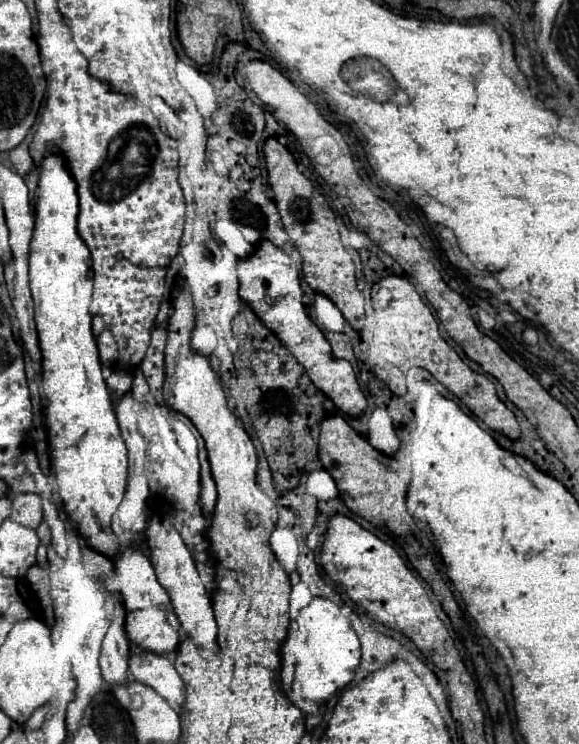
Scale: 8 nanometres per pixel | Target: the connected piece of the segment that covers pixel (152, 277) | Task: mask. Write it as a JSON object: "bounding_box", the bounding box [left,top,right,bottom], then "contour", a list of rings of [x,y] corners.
{"bounding_box":[90,258,168,364],"contour":[[[120,258],[118,264],[94,278],[94,300],[90,312],[104,318],[106,328],[114,334],[120,356],[124,364],[138,364],[148,348],[150,330],[156,318],[158,308],[162,306],[168,290],[166,270],[164,268],[146,268],[130,264],[126,258]]]}

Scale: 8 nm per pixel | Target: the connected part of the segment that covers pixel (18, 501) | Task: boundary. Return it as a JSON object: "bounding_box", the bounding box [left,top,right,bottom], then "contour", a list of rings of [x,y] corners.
{"bounding_box":[12,492,44,528],"contour":[[[20,492],[14,496],[14,512],[12,518],[24,526],[36,528],[42,518],[44,518],[44,510],[42,510],[42,496],[36,492]]]}

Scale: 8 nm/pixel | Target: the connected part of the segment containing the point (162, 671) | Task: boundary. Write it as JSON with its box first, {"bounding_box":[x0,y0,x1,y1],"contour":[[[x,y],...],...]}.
{"bounding_box":[128,650,186,706],"contour":[[[140,650],[140,652],[130,652],[128,664],[134,680],[152,686],[174,706],[180,706],[184,702],[186,688],[170,658],[166,658],[160,652]]]}

